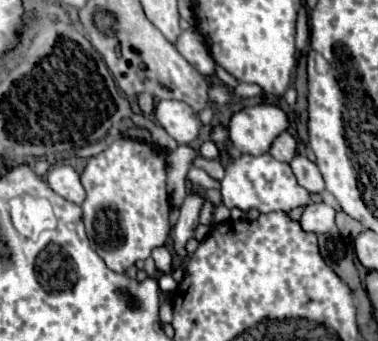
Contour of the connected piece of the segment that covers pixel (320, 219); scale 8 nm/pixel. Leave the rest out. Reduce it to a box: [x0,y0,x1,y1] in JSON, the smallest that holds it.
[300,203,336,233]

